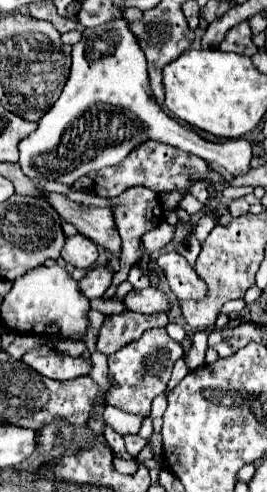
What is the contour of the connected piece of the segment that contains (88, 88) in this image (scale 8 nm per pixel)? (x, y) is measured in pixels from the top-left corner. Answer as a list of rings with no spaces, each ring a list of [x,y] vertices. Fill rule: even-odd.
[[[123,16],[83,30],[83,38],[73,46],[69,80],[59,100],[37,124],[37,130],[19,142],[21,170],[27,178],[37,182],[55,180],[73,186],[75,180],[91,170],[119,164],[135,146],[147,140],[195,154],[225,168],[233,176],[251,170],[251,144],[245,138],[209,142],[195,130],[167,116],[155,102],[147,74],[147,58],[143,58],[139,40],[131,34],[131,24]]]

